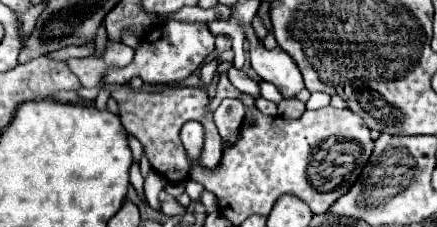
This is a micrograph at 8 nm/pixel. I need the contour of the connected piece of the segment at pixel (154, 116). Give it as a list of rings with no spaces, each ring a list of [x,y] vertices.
[[[123,86],[123,88],[113,90],[111,96],[119,102],[123,128],[143,144],[143,150],[145,150],[151,166],[159,174],[163,174],[167,178],[167,182],[179,184],[189,176],[191,164],[187,160],[185,148],[179,138],[181,126],[189,120],[197,120],[204,126],[206,138],[201,164],[205,164],[207,168],[217,166],[222,154],[221,137],[214,123],[213,113],[208,109],[209,96],[203,88],[171,88],[171,90],[163,90],[163,92],[133,92],[129,86]]]

